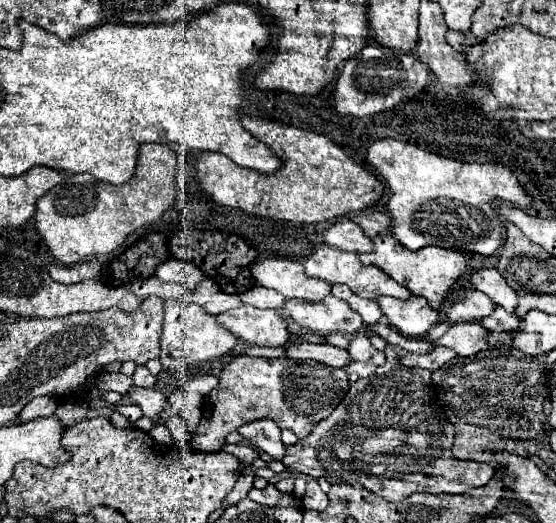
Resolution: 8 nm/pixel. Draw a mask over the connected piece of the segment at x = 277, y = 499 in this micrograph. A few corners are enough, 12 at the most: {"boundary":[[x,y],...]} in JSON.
{"boundary":[[271,483],[263,491],[253,487],[249,499],[267,507],[301,503],[277,491]]}

